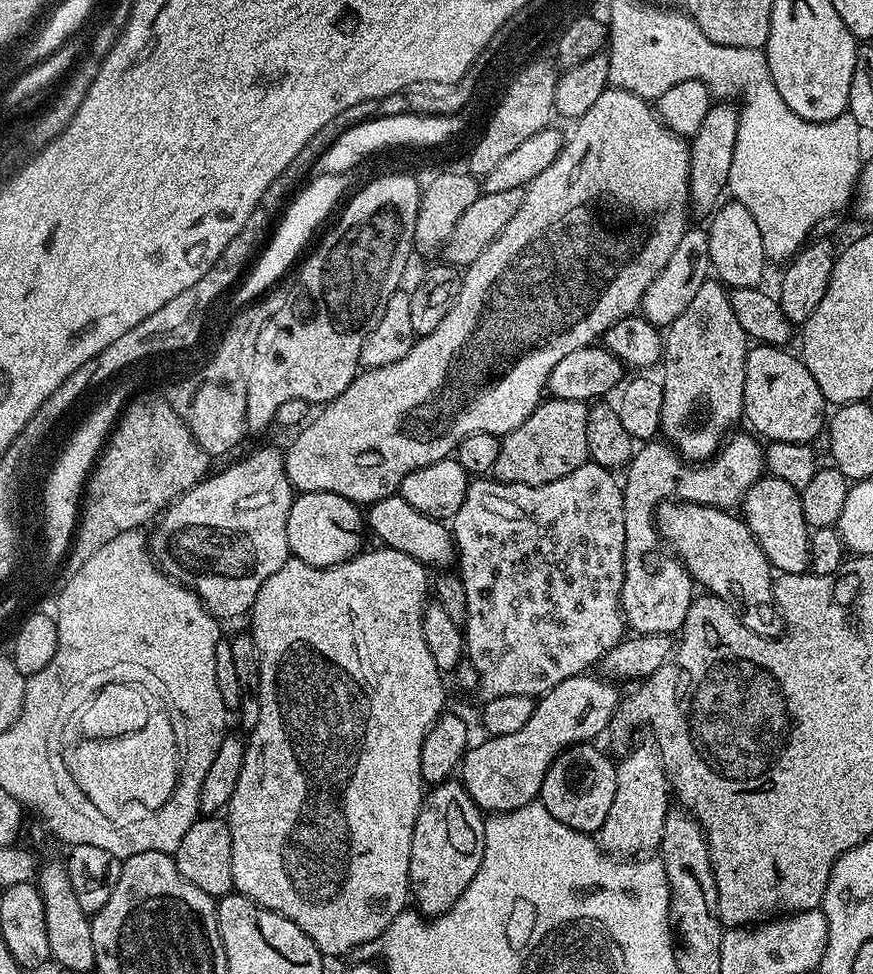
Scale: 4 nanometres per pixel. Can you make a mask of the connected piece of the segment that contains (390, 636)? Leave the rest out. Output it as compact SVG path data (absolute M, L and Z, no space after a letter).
M375 547L361 550L346 562L329 568L315 568L289 558L282 567L274 570L274 574L270 574L270 578L266 578L266 582L262 582L262 590L258 590L250 609L250 631L260 663L258 722L247 737L242 774L238 774L234 798L230 798L226 809L232 839L235 891L258 906L294 922L294 926L310 937L316 949L328 958L347 957L358 946L378 939L382 930L386 930L386 926L390 926L390 922L405 911L407 904L404 903L409 903L410 842L414 838L414 822L418 818L420 801L426 795L420 779L422 742L430 726L446 708L445 677L440 668L434 666L434 658L426 647L426 638L422 638L422 614L424 605L430 600L429 569L410 558L410 554L402 554L402 550Z

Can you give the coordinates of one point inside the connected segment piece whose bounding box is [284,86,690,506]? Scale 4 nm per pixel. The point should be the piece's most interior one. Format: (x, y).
(595, 228)

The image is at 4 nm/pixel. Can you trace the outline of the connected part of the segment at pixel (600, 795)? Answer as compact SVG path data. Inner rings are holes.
M595 743L575 744L570 746L562 754L558 754L558 758L554 758L554 762L550 766L550 770L546 770L546 778L540 787L538 797L539 803L546 806L546 810L550 810L550 814L554 814L554 818L558 818L558 822L562 822L566 826L570 826L579 832L589 834L599 833L600 827L609 813L610 804L614 799L616 767L614 760L611 760L604 752L596 749Z

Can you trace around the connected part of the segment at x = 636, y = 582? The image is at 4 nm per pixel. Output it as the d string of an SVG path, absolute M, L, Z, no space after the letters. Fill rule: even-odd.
M747 431L739 432L729 435L715 457L703 462L685 460L671 444L660 438L641 443L628 461L625 476L622 476L626 542L620 608L633 633L679 633L686 622L686 610L690 610L694 599L692 575L669 551L656 527L657 506L666 500L687 500L690 504L711 504L732 510L735 504L737 507L743 501L750 486L765 475L761 441Z

